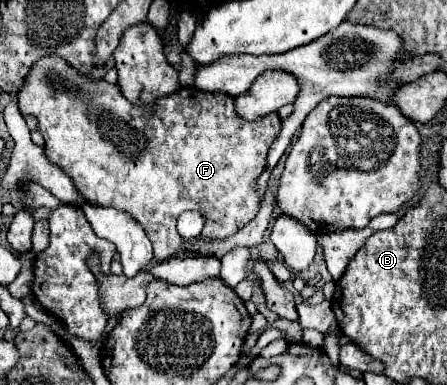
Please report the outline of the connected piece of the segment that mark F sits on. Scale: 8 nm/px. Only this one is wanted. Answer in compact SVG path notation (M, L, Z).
M42 58L36 62L18 92L18 106L24 116L34 114L38 118L48 160L72 178L76 190L88 204L118 208L142 224L154 246L154 262L192 254L190 246L194 240L182 238L176 230L182 212L194 210L202 214L204 228L198 238L204 240L224 240L258 214L262 202L256 190L258 178L266 170L266 154L280 134L280 118L276 112L250 122L236 114L232 96L202 92L194 86L158 98L152 108L144 104L134 106L122 96L118 84L108 84L106 80L92 82L62 58Z

